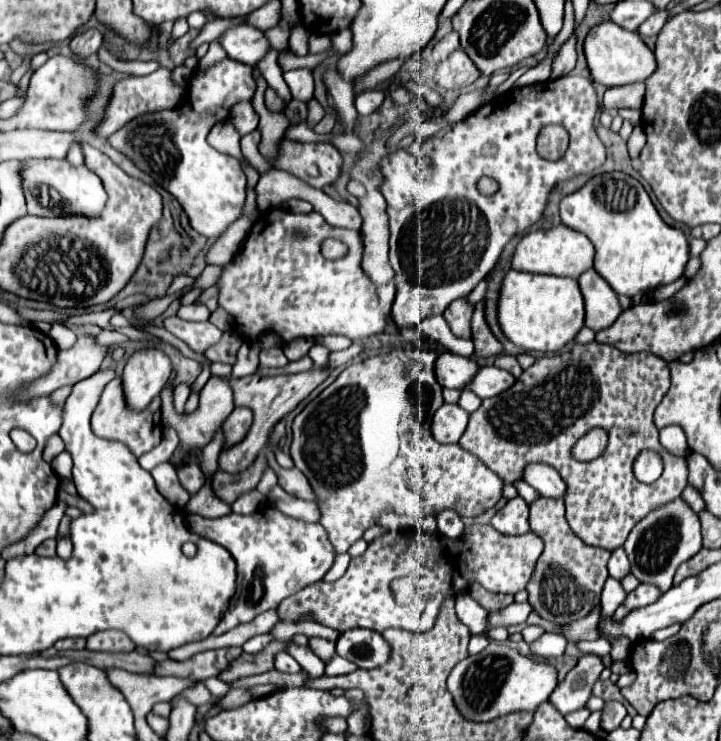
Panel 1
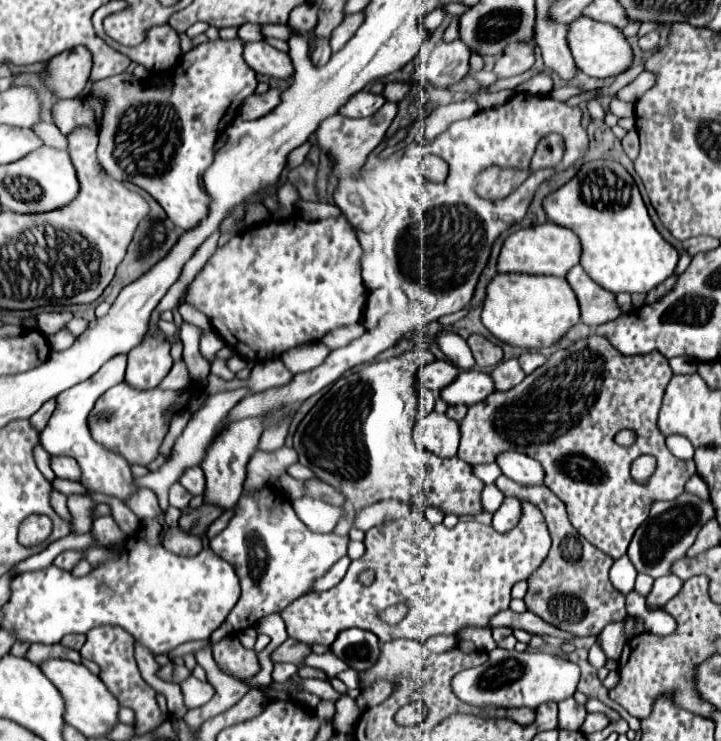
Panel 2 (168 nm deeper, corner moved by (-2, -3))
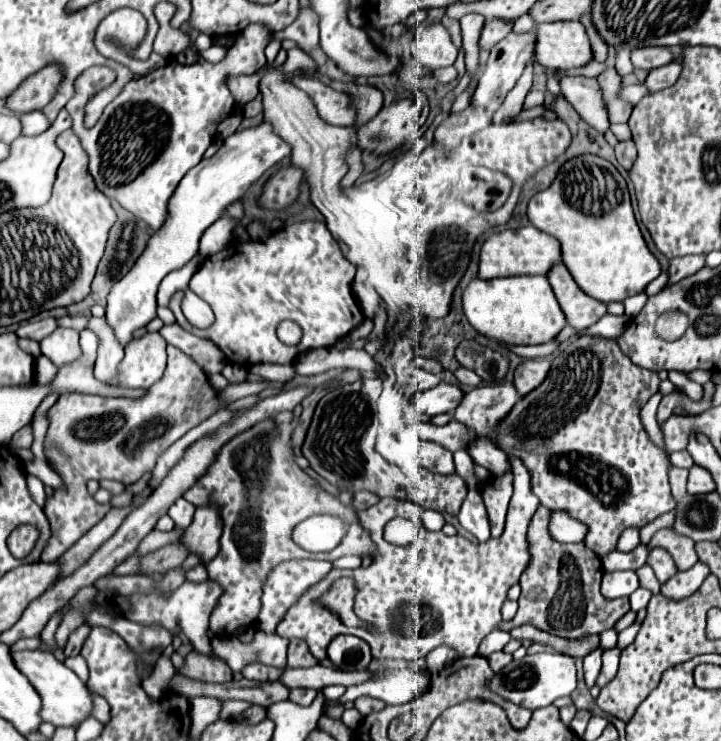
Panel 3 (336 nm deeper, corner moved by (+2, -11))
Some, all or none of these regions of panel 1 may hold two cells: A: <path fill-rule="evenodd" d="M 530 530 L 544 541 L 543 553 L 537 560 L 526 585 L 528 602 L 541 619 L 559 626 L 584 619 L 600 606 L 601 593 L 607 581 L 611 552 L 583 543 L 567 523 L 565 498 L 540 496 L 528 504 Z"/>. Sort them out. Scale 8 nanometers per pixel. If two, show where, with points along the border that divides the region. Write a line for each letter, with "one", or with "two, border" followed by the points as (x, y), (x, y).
A: one

